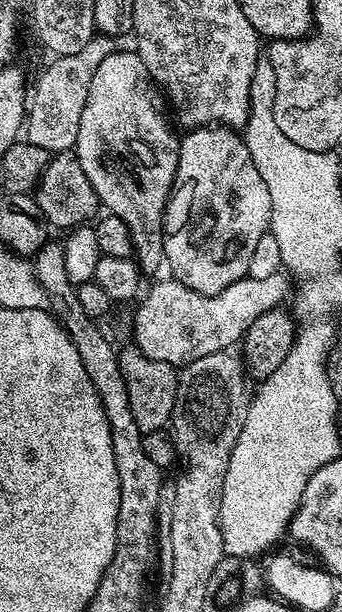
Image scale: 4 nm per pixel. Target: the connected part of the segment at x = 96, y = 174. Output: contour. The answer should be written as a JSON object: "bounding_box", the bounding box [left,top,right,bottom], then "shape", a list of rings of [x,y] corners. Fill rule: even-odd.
{"bounding_box":[73,48,180,274],"shape":[[[116,48],[114,53],[101,59],[93,75],[93,83],[89,83],[89,99],[85,99],[85,111],[81,111],[81,127],[77,131],[73,152],[80,161],[81,170],[85,171],[86,178],[92,184],[93,191],[99,197],[99,205],[107,213],[117,215],[117,219],[121,219],[121,223],[129,227],[134,260],[139,269],[147,274],[155,273],[159,268],[162,270],[165,265],[163,212],[171,197],[171,188],[175,185],[180,138],[177,133],[175,137],[171,130],[172,118],[169,116],[164,94],[151,80],[138,52],[128,49]]]}

